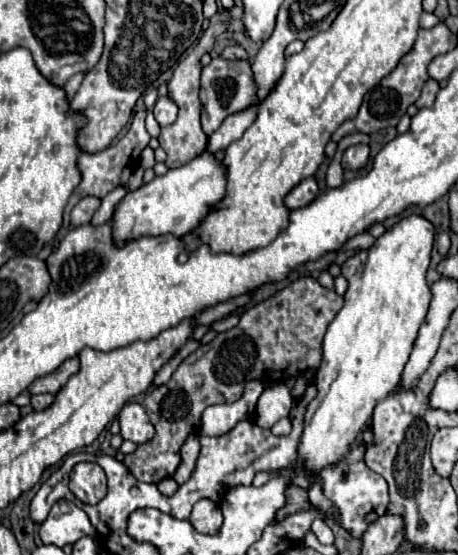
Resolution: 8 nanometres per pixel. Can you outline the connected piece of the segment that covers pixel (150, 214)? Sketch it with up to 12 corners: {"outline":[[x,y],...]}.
{"outline":[[211,152],[127,192],[113,240],[199,228],[225,198]]}

